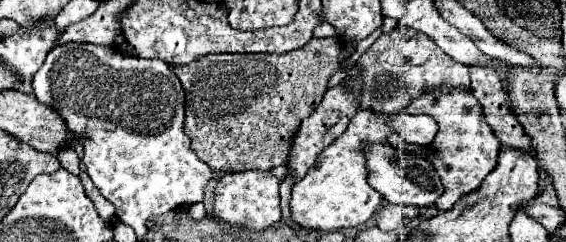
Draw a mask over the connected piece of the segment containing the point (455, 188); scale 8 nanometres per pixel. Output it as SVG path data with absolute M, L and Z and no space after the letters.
M438 87L438 89L426 91L420 97L412 99L402 109L402 113L432 115L440 127L430 145L430 149L432 149L430 163L434 165L434 169L440 175L440 181L444 185L444 193L434 205L438 207L438 211L448 211L454 207L454 203L460 197L478 189L482 179L490 173L490 169L494 169L494 165L498 161L500 141L496 139L490 125L486 123L482 105L478 103L478 99L472 95L470 89Z

